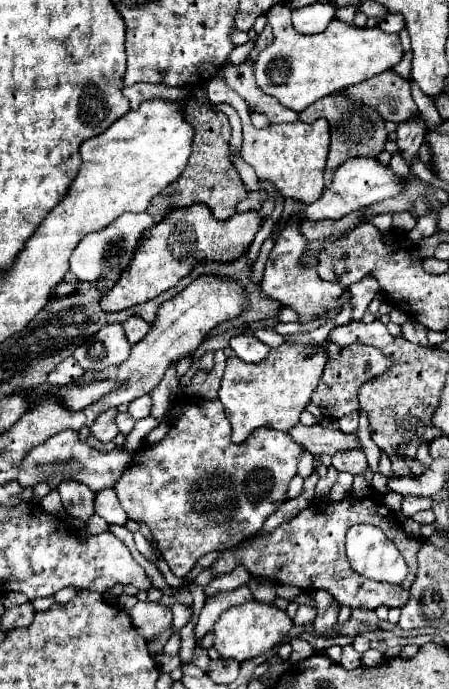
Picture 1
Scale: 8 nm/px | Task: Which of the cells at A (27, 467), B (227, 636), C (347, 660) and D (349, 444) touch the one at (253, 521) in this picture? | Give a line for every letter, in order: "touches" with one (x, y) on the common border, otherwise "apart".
A: touches (125, 471)
B: apart
C: apart
D: touches (297, 441)

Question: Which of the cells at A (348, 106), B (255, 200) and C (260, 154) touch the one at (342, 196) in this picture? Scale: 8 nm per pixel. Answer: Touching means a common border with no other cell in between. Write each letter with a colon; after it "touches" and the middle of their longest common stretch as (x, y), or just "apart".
A: touches (347, 160)
B: apart
C: touches (318, 197)

